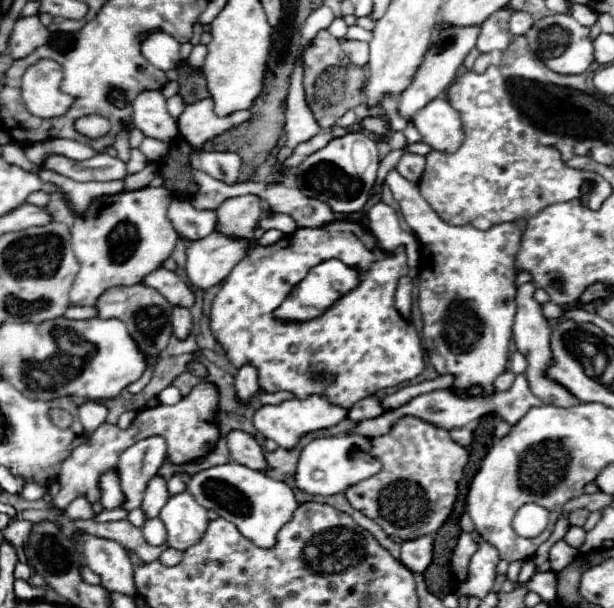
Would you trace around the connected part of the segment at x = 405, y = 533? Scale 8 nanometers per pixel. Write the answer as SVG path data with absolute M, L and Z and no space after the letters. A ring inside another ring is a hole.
M403 417L387 435L375 437L371 441L373 441L373 455L383 463L383 469L379 475L349 487L345 491L349 503L361 513L365 513L369 519L373 519L397 543L435 533L451 513L451 507L457 497L457 485L469 461L469 451L451 441L447 429L439 429L417 417Z

